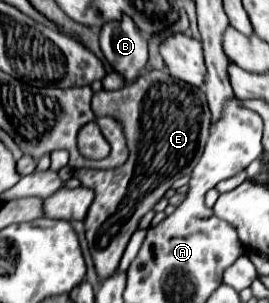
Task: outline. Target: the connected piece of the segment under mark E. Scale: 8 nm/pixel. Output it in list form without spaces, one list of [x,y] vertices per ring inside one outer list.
[[[148,71],[118,91],[102,89],[94,93],[92,111],[96,117],[110,115],[120,119],[130,147],[130,159],[118,169],[74,171],[74,177],[78,177],[84,187],[96,191],[84,225],[98,277],[106,279],[118,269],[122,253],[132,233],[138,229],[140,219],[154,209],[176,179],[192,173],[210,137],[212,121],[210,109],[206,109],[206,93],[164,71]]]

